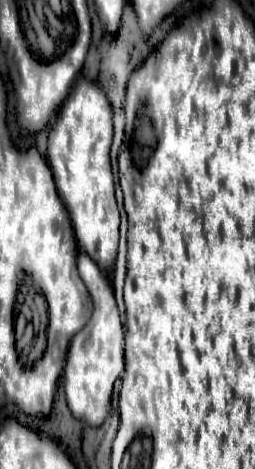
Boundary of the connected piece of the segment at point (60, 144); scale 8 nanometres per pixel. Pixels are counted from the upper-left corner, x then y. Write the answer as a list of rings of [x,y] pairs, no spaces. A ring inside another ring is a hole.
[[[79,79],[63,103],[55,127],[49,133],[47,161],[53,171],[57,193],[71,217],[77,245],[99,265],[101,271],[113,269],[119,243],[119,209],[109,161],[111,139],[113,123],[107,95],[97,83]]]

